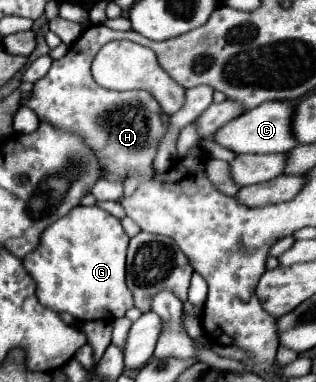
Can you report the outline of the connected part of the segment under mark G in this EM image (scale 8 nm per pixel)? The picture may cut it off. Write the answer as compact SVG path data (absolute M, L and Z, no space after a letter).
M76 206L72 212L50 224L34 252L22 264L36 282L36 296L42 306L68 312L76 320L116 320L134 306L126 286L128 236L118 218L98 206Z

